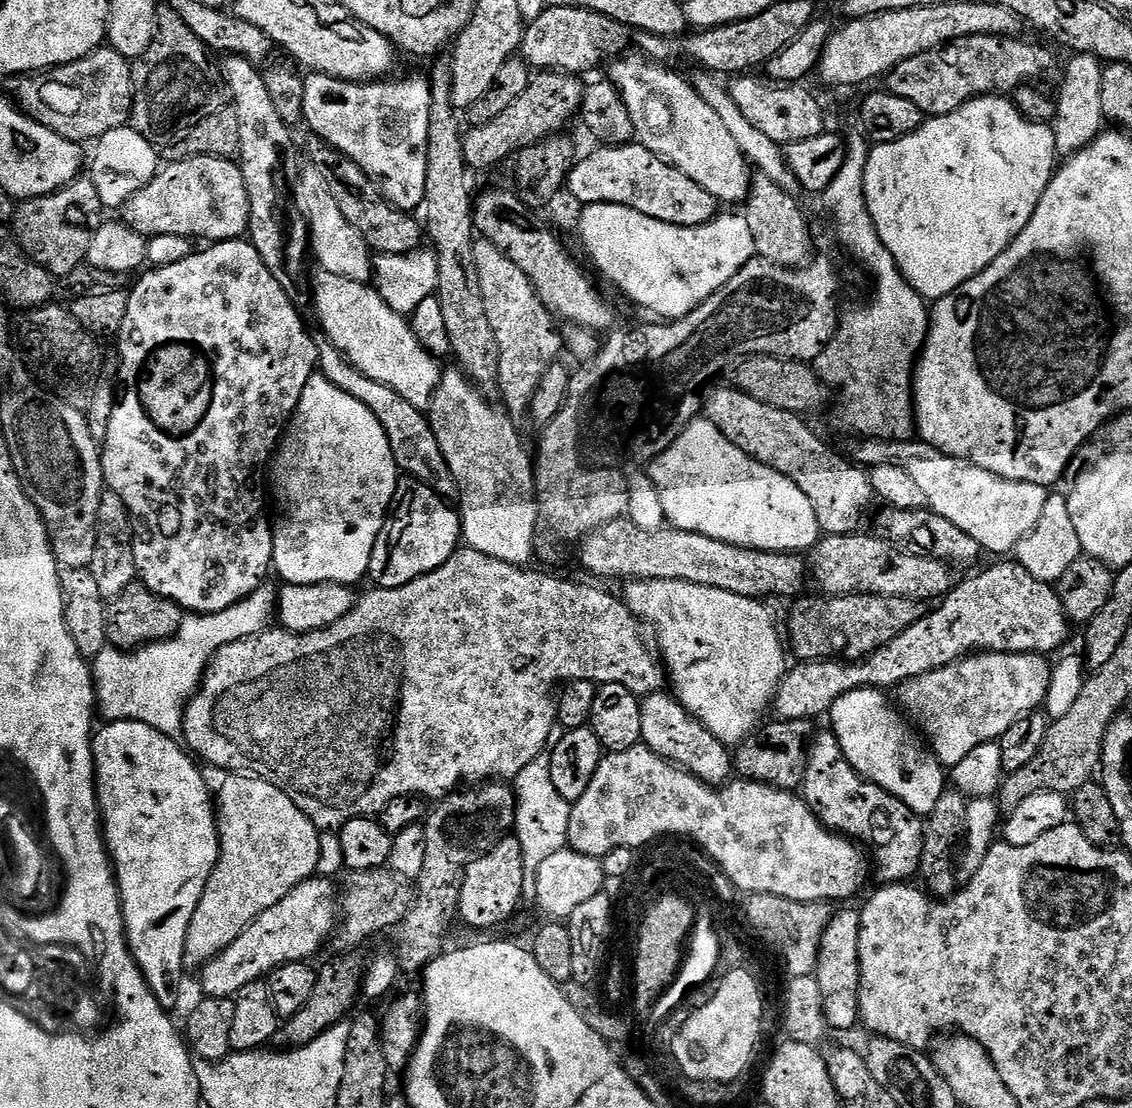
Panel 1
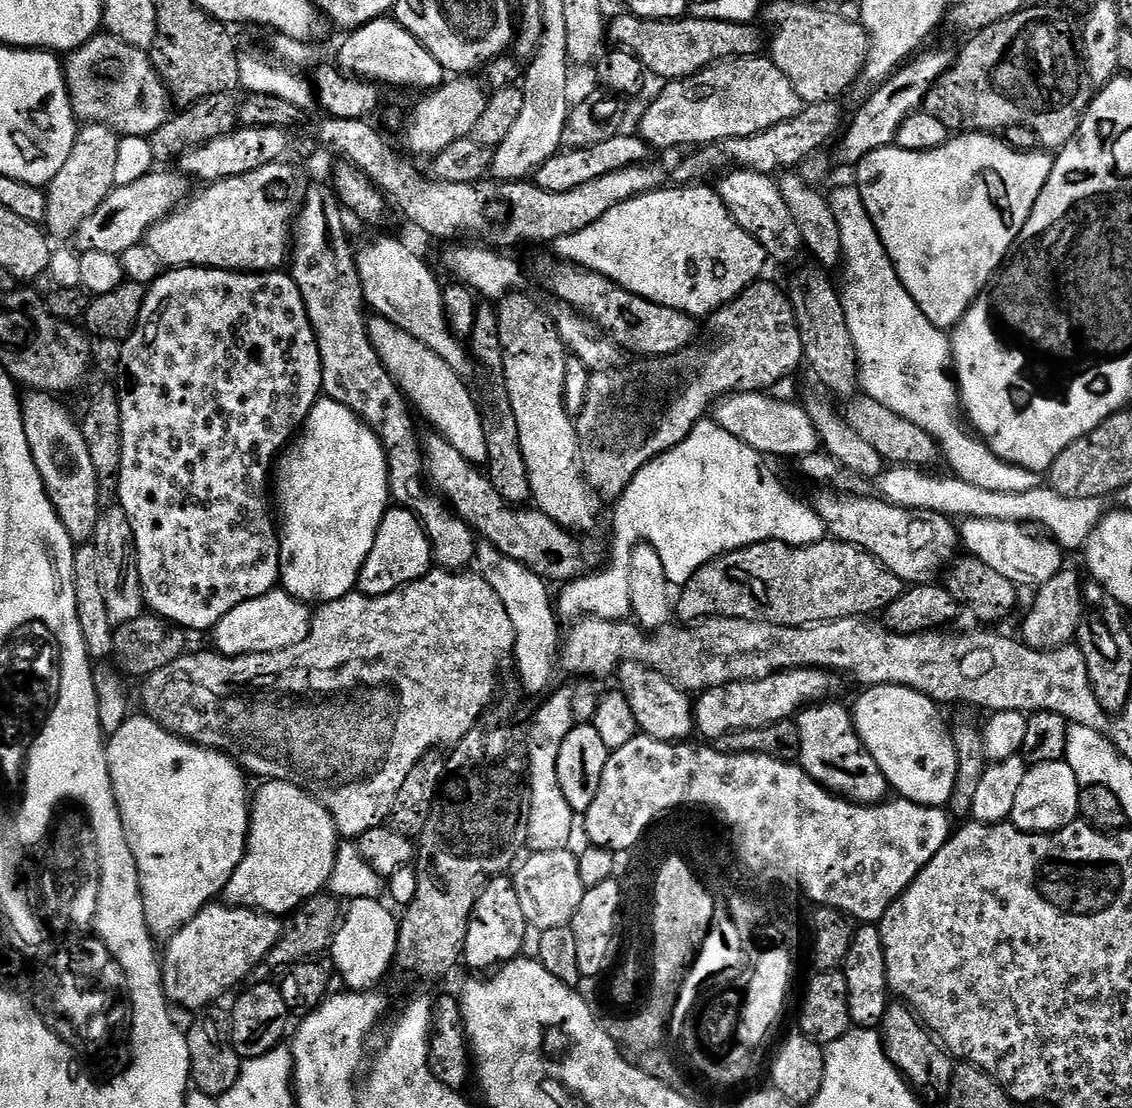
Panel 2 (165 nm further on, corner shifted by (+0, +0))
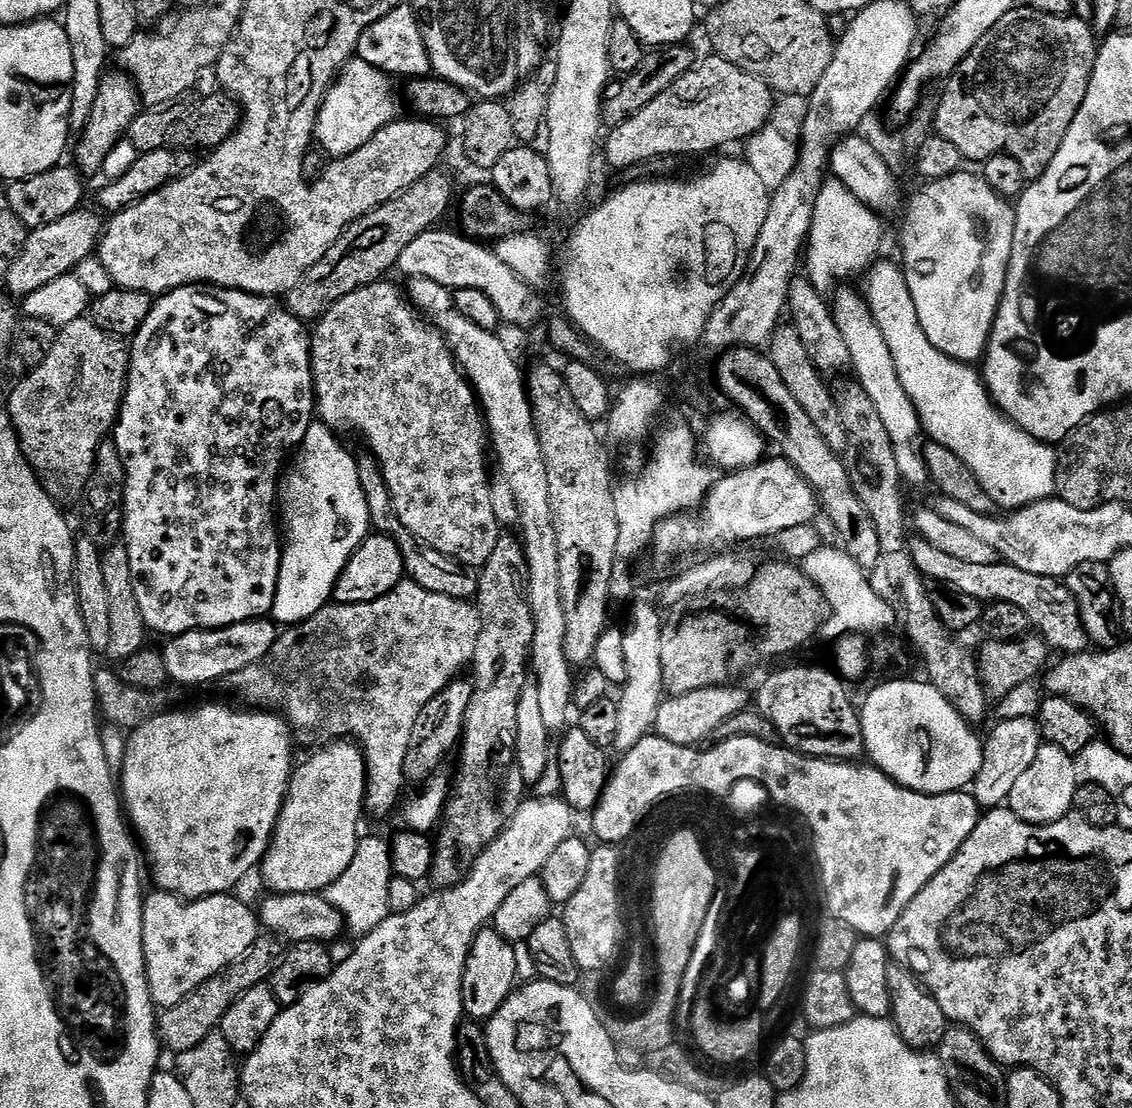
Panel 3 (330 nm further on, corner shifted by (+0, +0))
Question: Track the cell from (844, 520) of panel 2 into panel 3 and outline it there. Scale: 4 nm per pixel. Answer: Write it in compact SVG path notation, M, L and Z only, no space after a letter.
M927 538L913 539L910 547L914 566L918 566L920 573L929 581L936 580L937 585L949 584L951 588L962 590L962 594L970 594L970 598L988 604L1018 606L1018 610L1022 610L1022 614L1026 614L1029 625L1035 629L1040 639L1048 643L1049 649L1056 651L1057 648L1060 654L1089 651L1090 641L1080 617L1078 602L1075 600L1075 594L1068 589L1063 579L1042 574L1026 574L1026 570L1018 570L1018 566L1003 562L997 562L990 566L977 566L975 562L962 562L961 559L954 558L953 555L946 554L943 550L938 550L938 546L934 546Z

